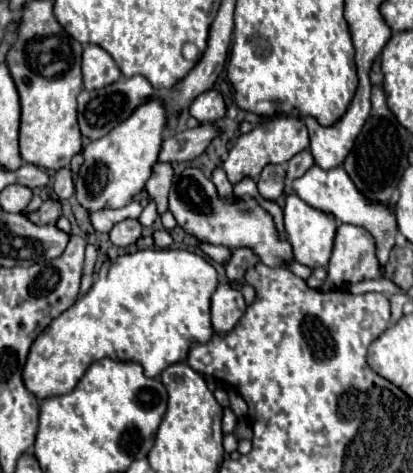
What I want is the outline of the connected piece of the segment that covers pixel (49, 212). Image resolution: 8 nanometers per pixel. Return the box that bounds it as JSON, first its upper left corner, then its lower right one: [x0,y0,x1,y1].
[30,199,62,225]

